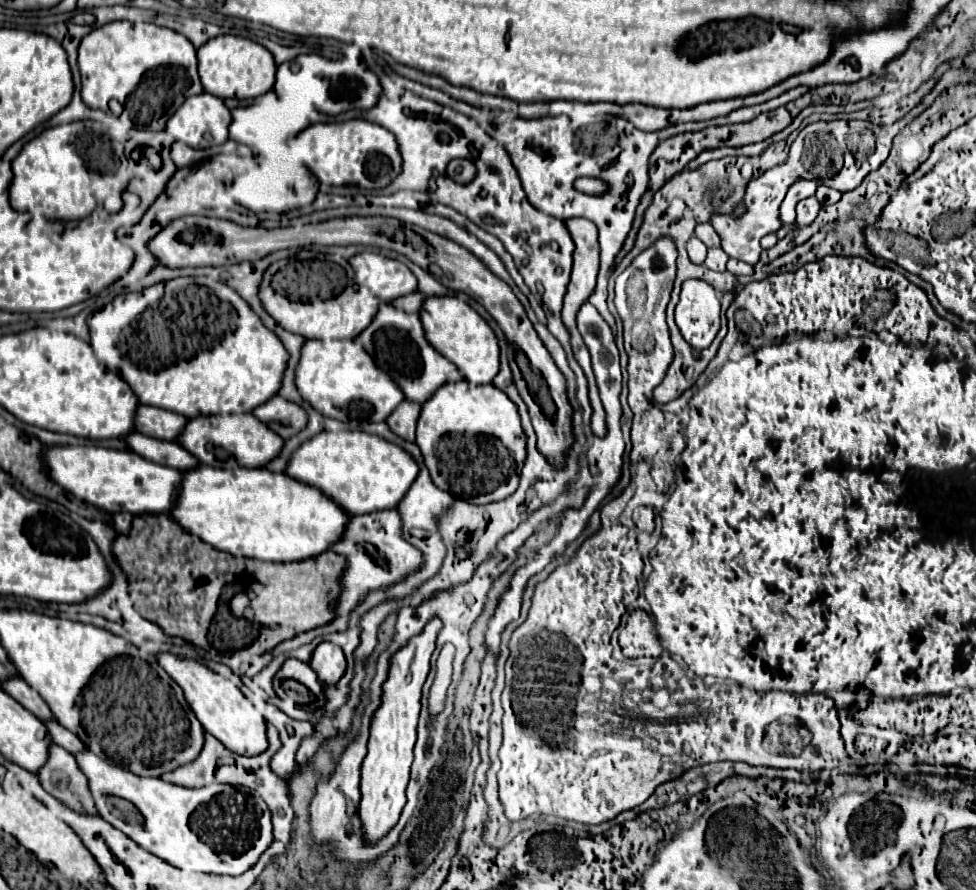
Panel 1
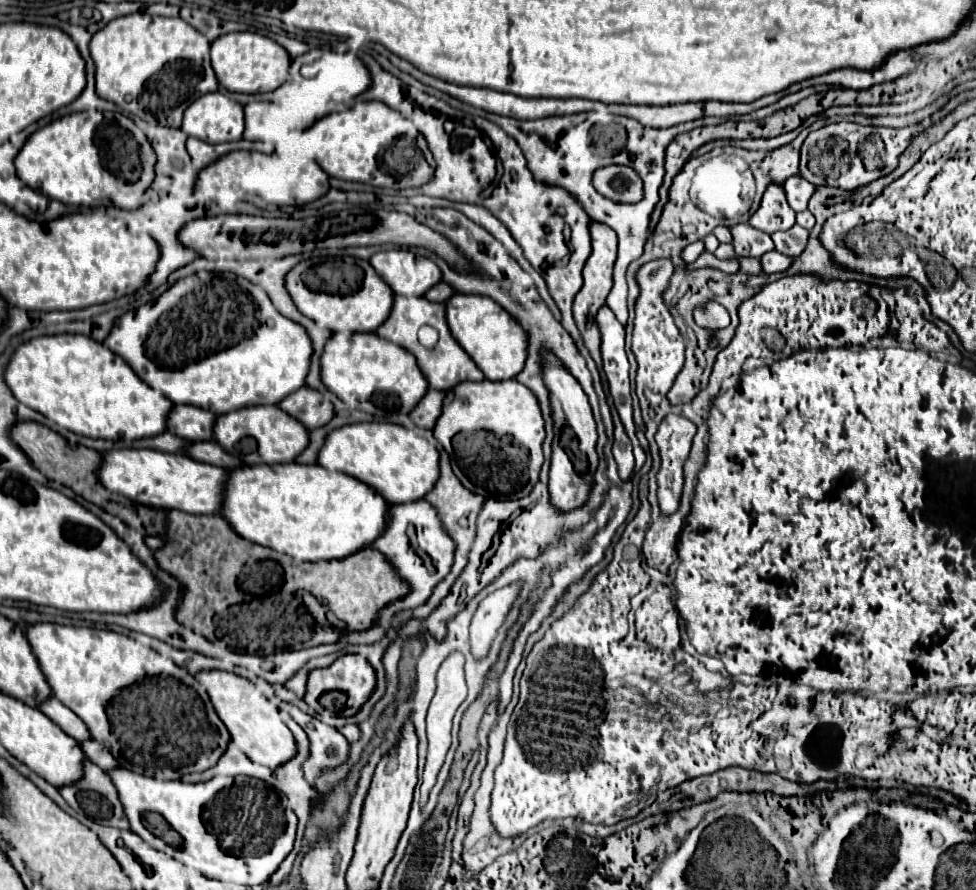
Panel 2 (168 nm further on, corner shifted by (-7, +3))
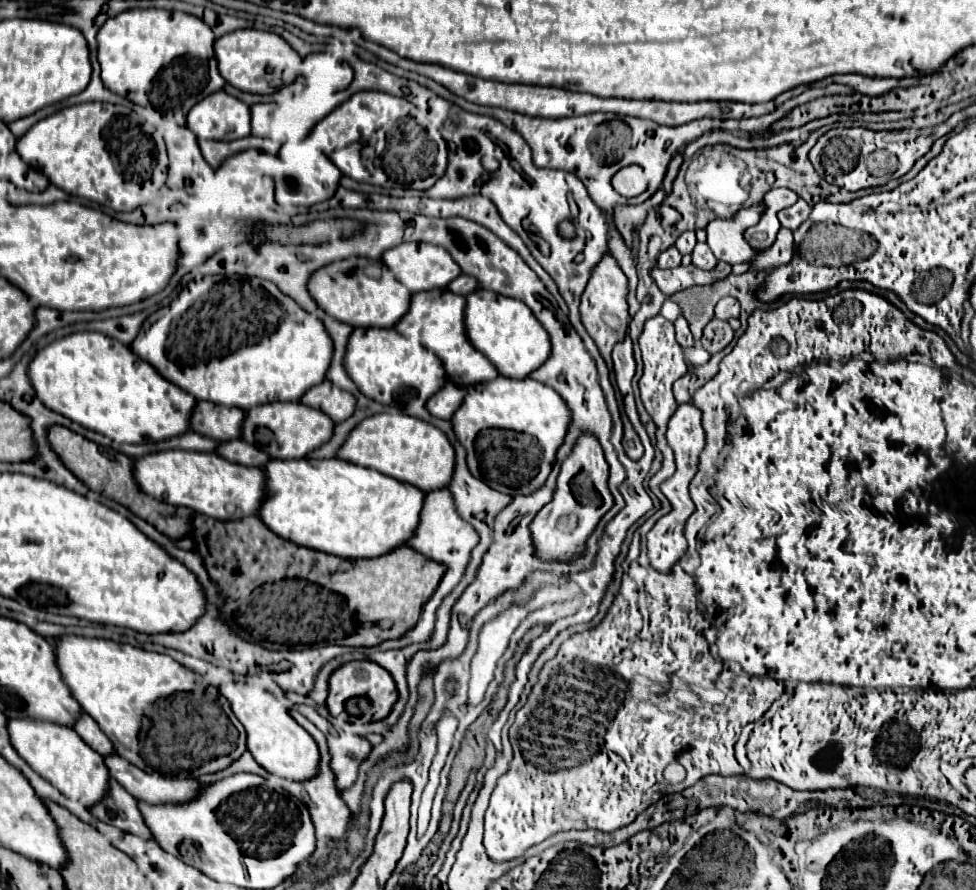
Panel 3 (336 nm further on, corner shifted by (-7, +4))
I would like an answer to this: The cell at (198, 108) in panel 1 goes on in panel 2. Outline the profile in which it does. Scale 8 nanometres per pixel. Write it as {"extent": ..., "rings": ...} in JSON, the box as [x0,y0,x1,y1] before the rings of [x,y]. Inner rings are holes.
{"extent":[181,92,243,144],"rings":[[[209,92],[185,110],[181,130],[207,144],[239,140],[243,134],[243,108],[221,92]]]}

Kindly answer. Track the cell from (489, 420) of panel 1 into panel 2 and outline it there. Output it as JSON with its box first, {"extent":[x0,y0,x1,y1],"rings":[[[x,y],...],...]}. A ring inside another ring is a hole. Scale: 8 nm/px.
{"extent":[433,380,545,500],"rings":[[[481,380],[481,382],[457,384],[451,392],[445,394],[443,410],[433,428],[433,436],[441,442],[441,446],[449,454],[453,474],[473,494],[481,494],[485,498],[495,500],[523,498],[531,492],[531,488],[539,480],[539,470],[543,464],[541,444],[545,438],[543,416],[537,398],[531,394],[531,390],[527,390],[523,384],[515,380],[503,380],[503,382]]]}

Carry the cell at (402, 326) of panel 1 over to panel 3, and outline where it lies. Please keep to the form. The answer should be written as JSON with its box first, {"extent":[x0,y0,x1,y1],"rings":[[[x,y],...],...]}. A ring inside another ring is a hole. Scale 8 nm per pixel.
{"extent":[395,289,499,385],"rings":[[[431,289],[423,293],[415,293],[411,299],[409,313],[395,325],[395,329],[411,339],[417,339],[423,347],[441,357],[447,377],[455,381],[455,385],[477,385],[479,381],[493,381],[499,371],[493,363],[477,351],[465,333],[465,297],[455,295],[449,289]]]}

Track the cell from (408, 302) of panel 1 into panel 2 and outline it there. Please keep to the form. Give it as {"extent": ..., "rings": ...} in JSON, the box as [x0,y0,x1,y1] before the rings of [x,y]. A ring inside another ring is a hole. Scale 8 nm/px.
{"extent":[425,282,453,302],"rings":[[[439,282],[435,286],[431,286],[427,292],[425,292],[425,298],[431,300],[431,302],[445,302],[449,296],[453,294],[453,288],[445,282]]]}

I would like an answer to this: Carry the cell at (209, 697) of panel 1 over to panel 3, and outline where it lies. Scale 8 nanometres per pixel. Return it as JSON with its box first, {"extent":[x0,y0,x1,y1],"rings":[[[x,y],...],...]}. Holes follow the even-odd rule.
{"extent":[219,683,319,781],"rings":[[[225,683],[219,689],[231,703],[233,713],[247,729],[247,747],[255,761],[269,773],[287,781],[307,781],[319,775],[319,747],[315,739],[289,715],[289,711],[269,693],[247,683]]]}

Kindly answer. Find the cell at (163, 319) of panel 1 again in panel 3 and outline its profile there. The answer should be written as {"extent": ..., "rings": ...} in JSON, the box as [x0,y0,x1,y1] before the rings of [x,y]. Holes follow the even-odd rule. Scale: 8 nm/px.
{"extent":[131,275,333,411],"rings":[[[197,275],[169,307],[159,309],[155,317],[143,323],[131,349],[197,401],[235,405],[247,411],[274,401],[299,401],[307,389],[319,385],[331,365],[333,341],[317,315],[301,309],[271,281]]]}

